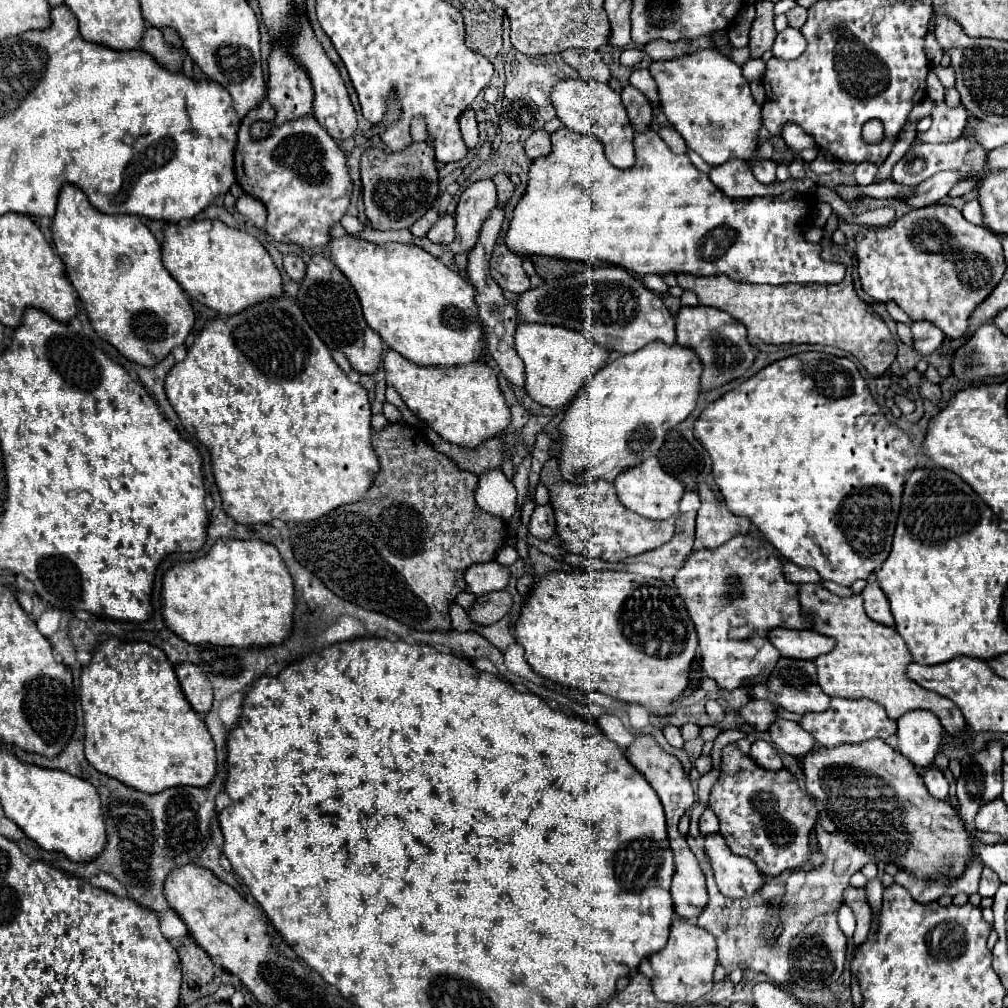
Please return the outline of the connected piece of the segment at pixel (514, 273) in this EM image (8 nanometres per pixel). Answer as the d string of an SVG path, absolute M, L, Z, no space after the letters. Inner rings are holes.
M497 244L495 246L489 264L491 264L489 270L491 270L493 280L503 290L509 290L513 294L521 294L521 292L531 288L529 276L521 268L523 258L519 254L515 254L515 252L511 252L505 244Z

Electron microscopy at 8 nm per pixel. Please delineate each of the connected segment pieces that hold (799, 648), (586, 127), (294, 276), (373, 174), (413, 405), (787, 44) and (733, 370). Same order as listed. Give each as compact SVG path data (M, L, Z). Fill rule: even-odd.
M773 628L767 634L767 640L779 650L781 656L813 660L833 648L833 640L817 634L813 630L787 630Z
M583 78L577 80L561 80L551 90L551 102L557 112L557 118L575 132L597 136L605 146L607 160L617 168L631 168L635 164L633 154L633 126L627 124L627 110L621 102L621 96L611 88L609 82L587 82Z
M285 256L283 258L283 268L287 272L287 276L293 280L293 282L301 282L305 278L305 262L299 258L299 256Z
M413 142L405 150L393 154L371 148L363 156L361 182L363 182L365 214L375 230L409 228L437 200L439 176L435 168L435 154L425 142Z
M389 350L383 356L385 384L395 388L407 408L417 414L443 440L459 446L479 446L483 440L497 436L509 424L509 408L499 390L495 372L485 362L465 366L417 366L399 352Z
M785 28L783 32L777 34L777 40L773 44L773 56L781 58L781 60L793 60L799 58L805 52L805 38L799 34L797 28Z
M683 306L675 318L677 328L677 342L681 346L689 346L697 352L703 362L703 376L701 376L701 390L711 390L741 378L755 360L755 350L747 342L745 326L733 320L727 312L707 308L707 306Z

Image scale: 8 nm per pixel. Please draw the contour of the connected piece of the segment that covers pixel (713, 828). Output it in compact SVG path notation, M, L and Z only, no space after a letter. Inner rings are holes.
M705 806L701 818L699 818L699 830L701 834L711 834L711 832L719 832L719 820L713 814L713 810L709 806Z

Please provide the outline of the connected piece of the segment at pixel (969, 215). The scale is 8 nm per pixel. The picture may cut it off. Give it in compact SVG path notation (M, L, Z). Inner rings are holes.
M969 200L965 206L963 206L963 216L973 222L973 224L983 224L983 208L979 204L979 200Z

